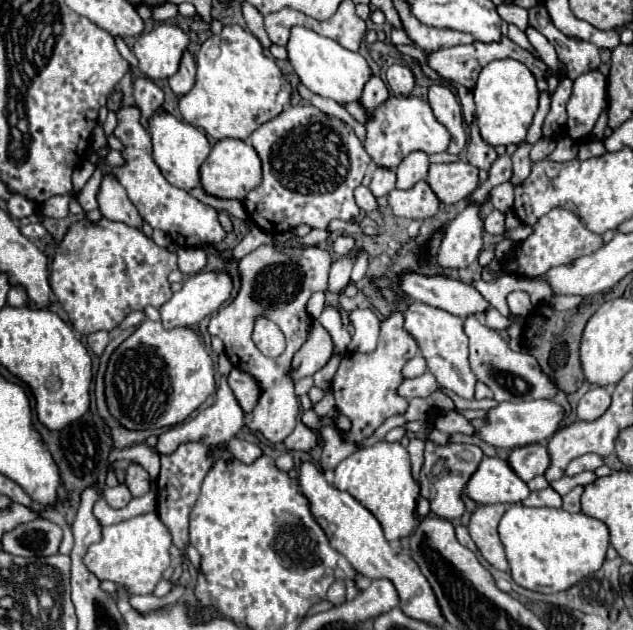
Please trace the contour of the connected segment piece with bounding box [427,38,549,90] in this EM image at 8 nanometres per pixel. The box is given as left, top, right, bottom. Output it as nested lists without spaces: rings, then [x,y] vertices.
[[[501,38],[499,42],[491,42],[491,44],[475,42],[475,44],[469,44],[469,46],[453,46],[453,48],[443,48],[443,50],[431,52],[431,54],[427,56],[427,66],[429,66],[431,70],[435,70],[441,78],[453,80],[453,82],[457,82],[457,84],[461,84],[461,86],[473,90],[473,86],[475,86],[475,82],[477,82],[477,76],[479,76],[479,72],[483,70],[483,66],[489,64],[491,60],[497,60],[497,58],[513,58],[513,60],[519,60],[519,62],[523,62],[535,76],[539,76],[539,78],[547,78],[547,76],[549,76],[549,68],[547,68],[541,60],[533,58],[529,52],[525,52],[523,48],[519,48],[519,46],[517,46],[515,42],[511,42],[509,38]]]

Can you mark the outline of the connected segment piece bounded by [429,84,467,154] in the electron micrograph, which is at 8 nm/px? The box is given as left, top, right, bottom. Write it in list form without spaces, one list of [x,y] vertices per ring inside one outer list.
[[[445,84],[429,86],[429,104],[439,122],[447,126],[451,132],[451,144],[447,148],[449,154],[459,154],[467,144],[467,134],[463,128],[463,114],[457,96]]]

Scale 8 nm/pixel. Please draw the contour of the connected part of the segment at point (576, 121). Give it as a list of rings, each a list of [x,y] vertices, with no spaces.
[[[589,70],[573,82],[573,94],[567,104],[565,136],[575,144],[589,140],[593,126],[607,106],[607,76],[599,70]]]

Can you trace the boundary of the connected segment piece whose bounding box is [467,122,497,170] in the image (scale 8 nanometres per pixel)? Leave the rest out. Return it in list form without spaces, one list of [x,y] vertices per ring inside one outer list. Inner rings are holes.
[[[475,122],[471,126],[469,136],[471,136],[469,146],[467,146],[467,160],[469,160],[469,164],[473,164],[477,168],[483,168],[483,170],[489,170],[491,164],[495,162],[495,158],[497,158],[497,152],[493,150],[493,146],[489,146],[487,142],[483,142],[483,138],[481,138],[479,128],[477,128]]]

